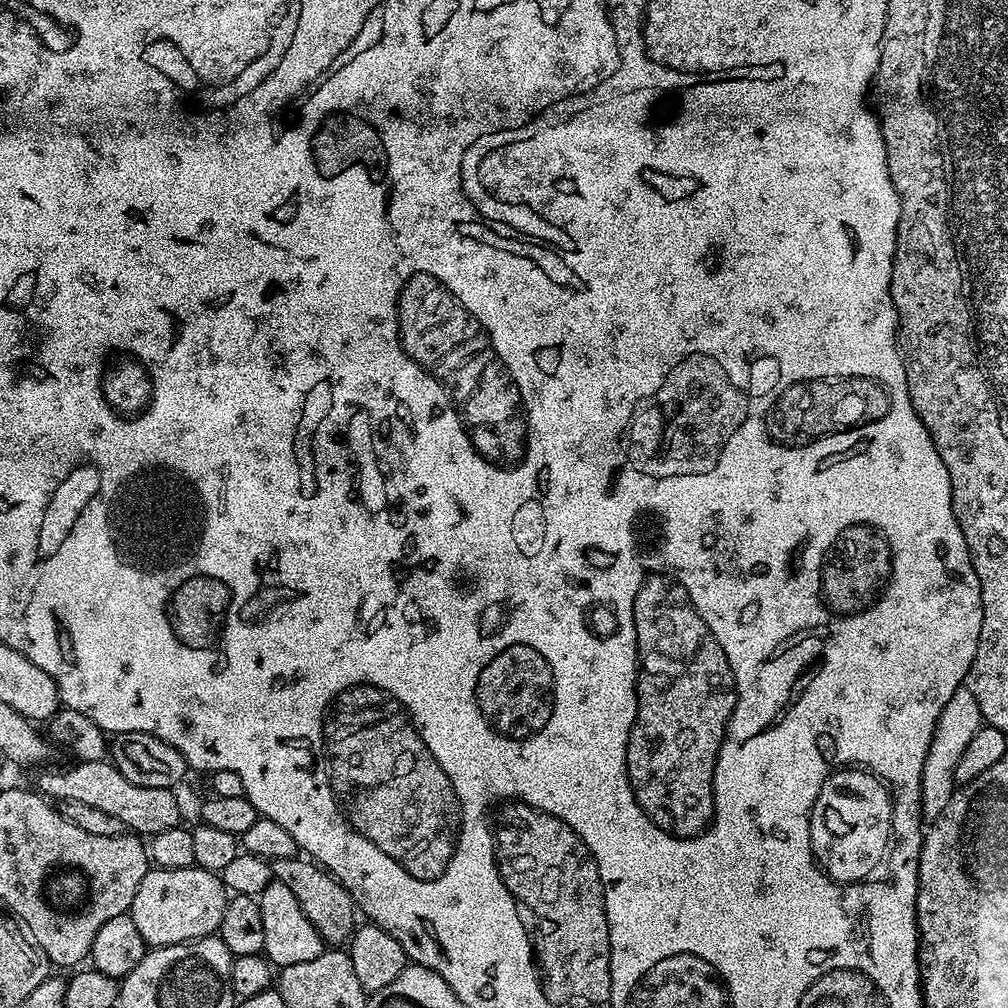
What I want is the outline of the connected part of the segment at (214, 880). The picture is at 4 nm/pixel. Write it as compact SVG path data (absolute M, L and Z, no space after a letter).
M152 866L142 882L138 882L138 894L134 894L130 915L148 948L174 946L219 933L229 899L224 883L215 872L195 866L182 870Z

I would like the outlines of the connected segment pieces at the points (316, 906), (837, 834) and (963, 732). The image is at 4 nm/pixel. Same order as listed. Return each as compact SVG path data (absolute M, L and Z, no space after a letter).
M303 855L290 858L278 858L271 861L272 874L275 880L282 882L294 898L298 898L298 906L302 906L302 914L310 918L314 930L318 930L320 939L328 946L344 946L351 941L352 933L357 927L358 909L352 902L352 895L341 886L339 880L319 864Z
M804 816L804 824L808 824L808 860L812 860L812 868L832 884L832 888L868 888L868 884L888 884L892 880L892 852L896 852L896 816Z
M961 686L954 694L954 698L950 698L950 702L946 702L946 706L938 718L934 738L930 742L930 750L926 754L926 762L922 766L920 807L925 821L936 820L938 814L942 814L942 810L946 808L946 802L950 802L952 793L958 787L956 775L958 758L962 758L963 751L970 744L970 738L974 738L974 734L978 734L978 730L983 724L984 715L980 713L980 707L977 700L974 699L974 694L970 694L967 686Z

